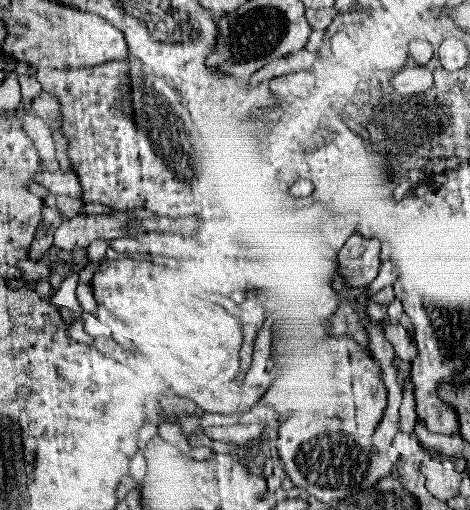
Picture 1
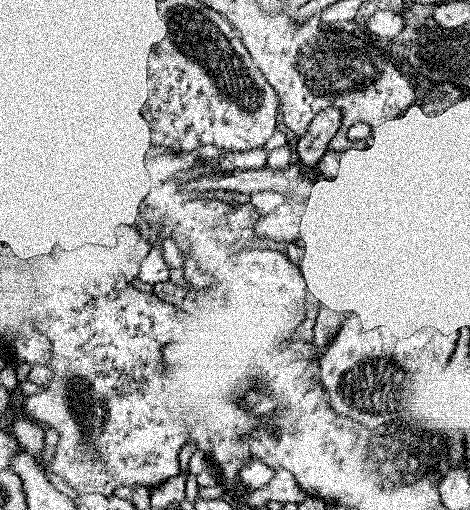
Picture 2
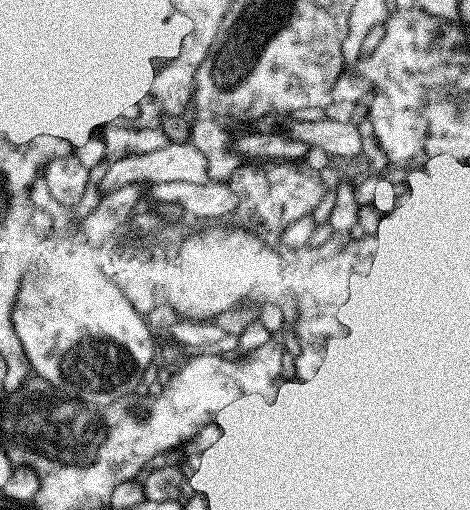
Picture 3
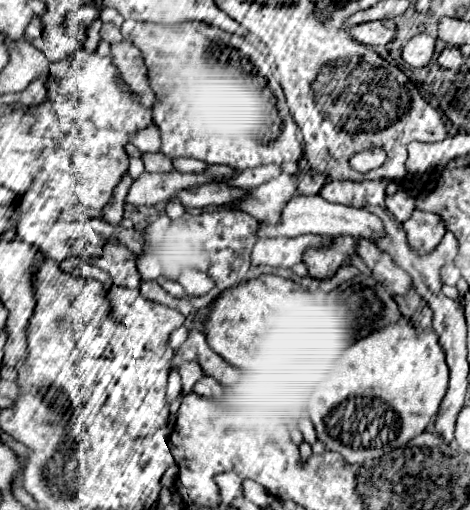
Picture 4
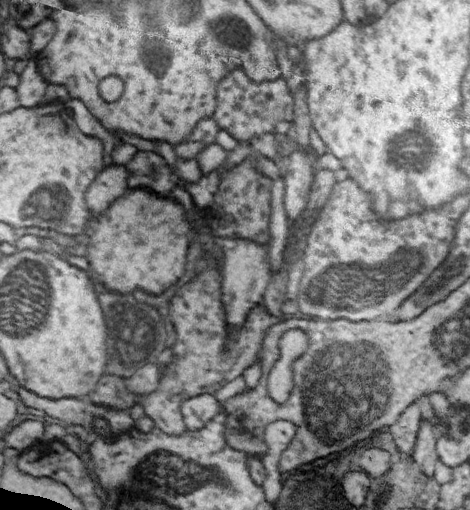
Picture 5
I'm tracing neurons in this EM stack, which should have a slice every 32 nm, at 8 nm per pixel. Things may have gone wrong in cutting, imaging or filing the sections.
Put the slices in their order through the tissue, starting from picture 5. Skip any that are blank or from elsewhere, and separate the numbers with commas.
5, 4, 3, 1, 2

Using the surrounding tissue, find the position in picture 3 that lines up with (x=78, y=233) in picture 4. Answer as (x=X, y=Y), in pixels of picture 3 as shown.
(x=422, y=147)

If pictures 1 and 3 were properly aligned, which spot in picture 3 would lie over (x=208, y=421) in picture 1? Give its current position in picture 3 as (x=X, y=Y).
(x=220, y=323)

